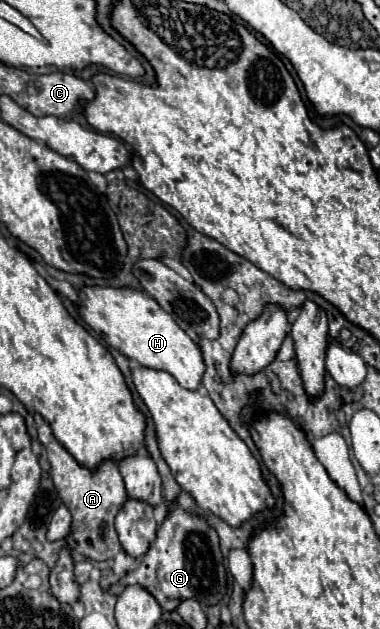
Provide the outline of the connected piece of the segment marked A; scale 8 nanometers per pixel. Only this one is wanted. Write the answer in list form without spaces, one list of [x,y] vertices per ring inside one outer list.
[[[42,421],[38,425],[38,437],[48,453],[48,461],[52,465],[52,481],[56,485],[56,491],[58,491],[62,503],[72,513],[72,527],[66,537],[68,547],[72,547],[74,551],[82,553],[84,557],[88,557],[92,561],[112,559],[122,549],[116,529],[114,529],[114,517],[128,497],[116,461],[106,459],[104,463],[98,465],[98,469],[88,469],[88,467],[80,465],[64,449],[64,445],[56,441],[56,437],[52,435],[52,429],[46,421]]]

